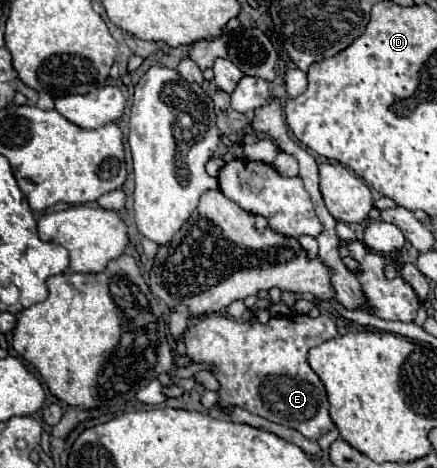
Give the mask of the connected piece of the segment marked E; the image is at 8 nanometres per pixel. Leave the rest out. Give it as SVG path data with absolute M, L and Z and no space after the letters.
M217 313L203 315L183 333L187 355L195 363L213 363L215 377L219 381L219 411L227 413L229 405L239 405L255 415L261 415L273 423L299 431L307 439L317 439L323 433L335 429L329 417L329 401L321 379L307 363L309 349L337 337L335 323L319 315L311 319L307 315L271 317L267 325L261 323L237 323Z

